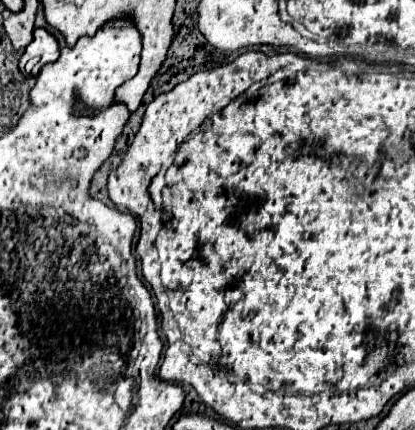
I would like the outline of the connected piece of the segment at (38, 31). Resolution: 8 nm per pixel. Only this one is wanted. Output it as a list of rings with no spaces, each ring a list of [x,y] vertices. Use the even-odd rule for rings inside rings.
[[[35,28],[35,30],[33,30],[33,42],[25,48],[25,54],[21,56],[21,62],[19,62],[19,68],[21,68],[23,74],[25,74],[25,64],[27,64],[31,58],[35,58],[35,56],[41,56],[41,60],[39,60],[39,64],[35,66],[33,76],[41,70],[41,66],[45,66],[45,64],[49,64],[49,62],[55,62],[55,60],[59,58],[59,42],[57,42],[57,38],[55,38],[49,30],[45,30],[45,28]]]

